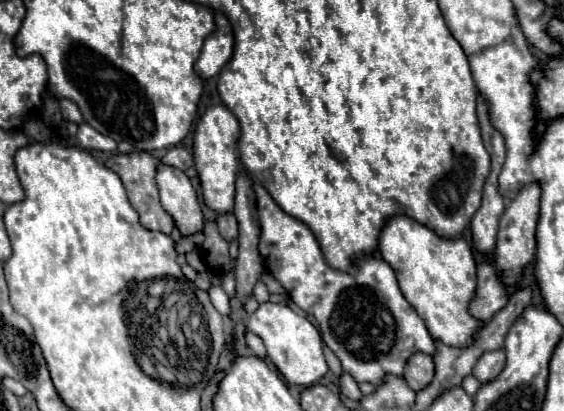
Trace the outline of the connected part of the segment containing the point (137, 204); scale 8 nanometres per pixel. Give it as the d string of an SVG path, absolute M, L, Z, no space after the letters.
M135 151L135 153L127 153L127 155L121 153L121 155L113 155L105 161L105 167L115 171L121 177L131 205L139 213L141 225L149 231L161 231L161 233L169 235L175 225L173 225L173 219L165 213L165 209L161 207L161 201L159 201L159 187L157 187L157 181L155 181L157 165L159 165L159 159L151 153L147 153L147 151Z

